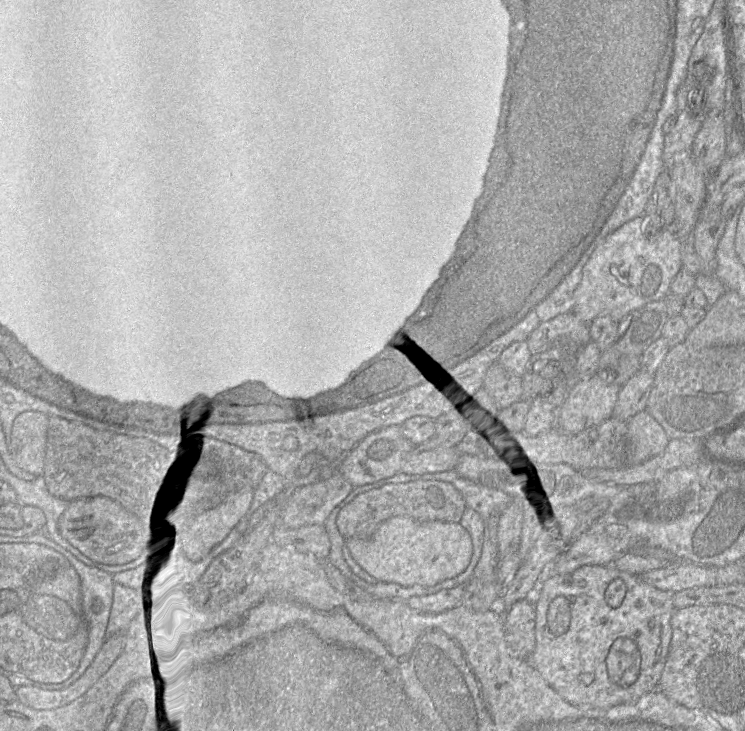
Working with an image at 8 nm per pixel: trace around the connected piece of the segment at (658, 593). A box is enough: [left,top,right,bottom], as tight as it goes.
[529,564,675,708]

